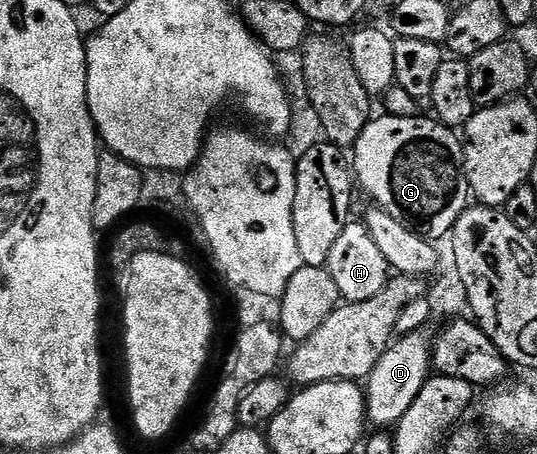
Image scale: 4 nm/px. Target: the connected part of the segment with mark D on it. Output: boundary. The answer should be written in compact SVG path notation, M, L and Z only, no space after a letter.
M422 332L409 333L392 340L387 346L385 355L377 359L377 367L373 367L371 374L365 378L365 396L367 399L367 419L375 427L395 427L400 419L413 406L413 401L417 395L421 394L421 389L427 380L433 376L433 345L430 340L423 338Z

